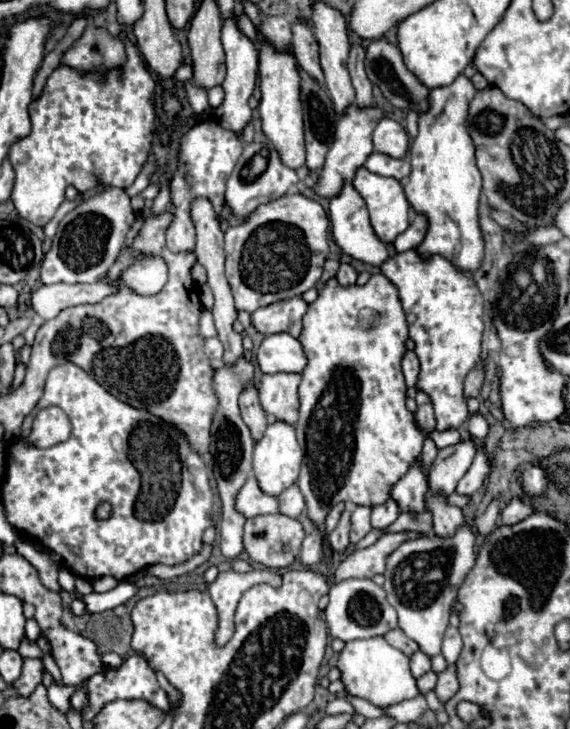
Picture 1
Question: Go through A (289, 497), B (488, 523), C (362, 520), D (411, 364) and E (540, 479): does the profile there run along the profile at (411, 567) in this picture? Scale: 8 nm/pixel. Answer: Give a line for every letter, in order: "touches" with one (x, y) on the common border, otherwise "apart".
A: apart
B: touches (475, 531)
C: apart
D: apart
E: apart

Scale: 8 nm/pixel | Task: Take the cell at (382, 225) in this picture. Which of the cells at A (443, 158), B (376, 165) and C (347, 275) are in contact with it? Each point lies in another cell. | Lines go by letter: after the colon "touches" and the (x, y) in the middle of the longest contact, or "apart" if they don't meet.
A: touches (406, 198)
B: touches (381, 174)
C: apart

